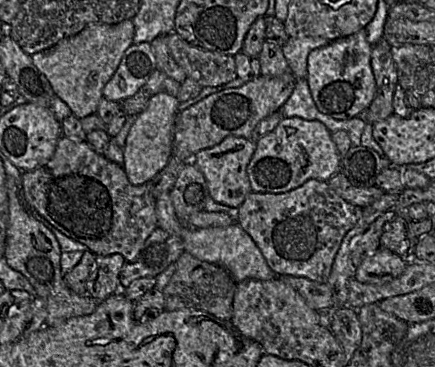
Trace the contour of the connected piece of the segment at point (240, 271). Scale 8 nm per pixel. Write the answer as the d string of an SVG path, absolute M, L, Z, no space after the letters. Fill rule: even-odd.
M168 195L156 199L155 212L158 227L181 238L184 251L199 260L225 268L237 283L248 279L269 281L277 277L251 236L237 222L225 227L191 228L178 219Z

